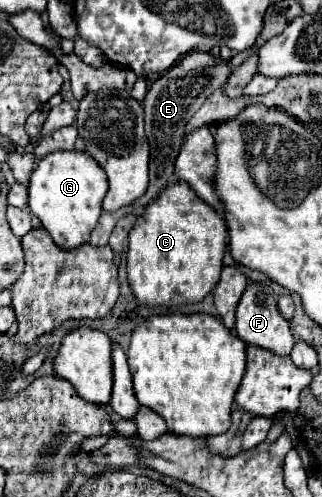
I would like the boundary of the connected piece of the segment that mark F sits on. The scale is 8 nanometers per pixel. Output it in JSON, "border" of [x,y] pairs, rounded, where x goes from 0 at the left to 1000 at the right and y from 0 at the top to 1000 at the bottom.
{"border":[[[832,565],[814,569],[776,569],[770,581],[758,586],[739,622],[733,622],[733,670],[739,678],[770,690],[770,694],[801,694],[820,698],[832,706],[845,706],[851,714],[888,718],[907,706],[913,694],[913,678],[901,670],[901,650],[888,642],[876,642],[863,618],[857,618],[857,590],[870,586],[870,577],[845,577]]]}

